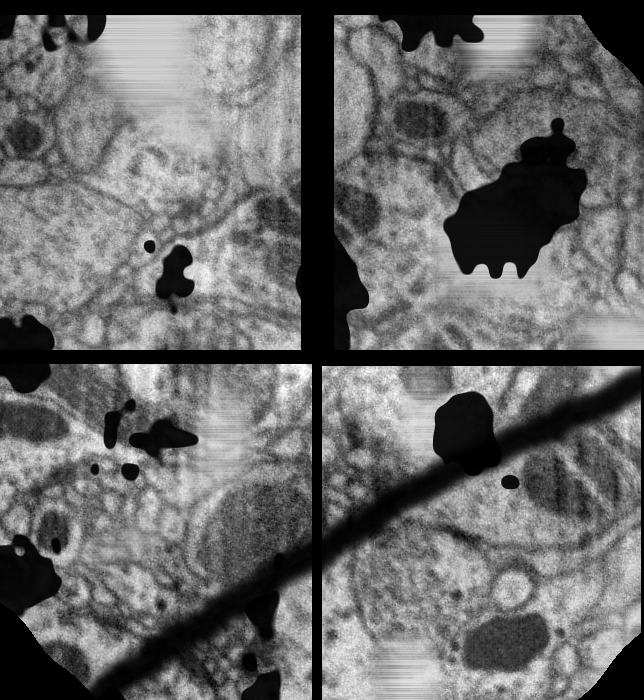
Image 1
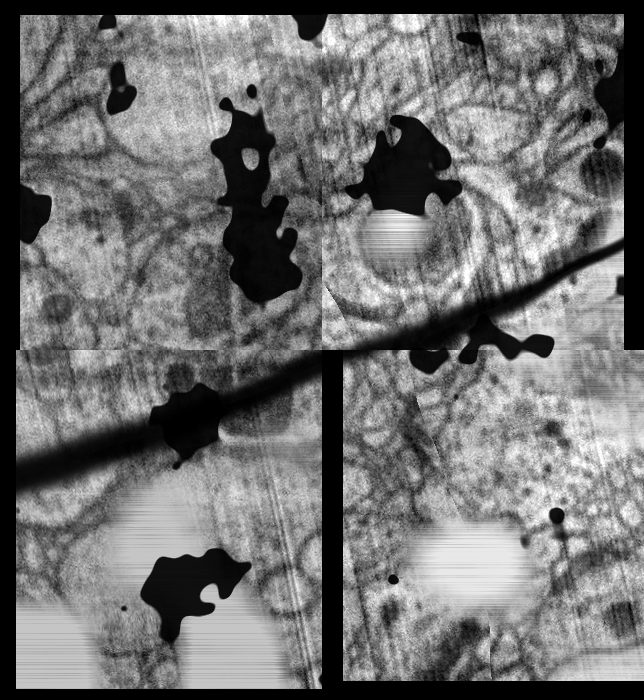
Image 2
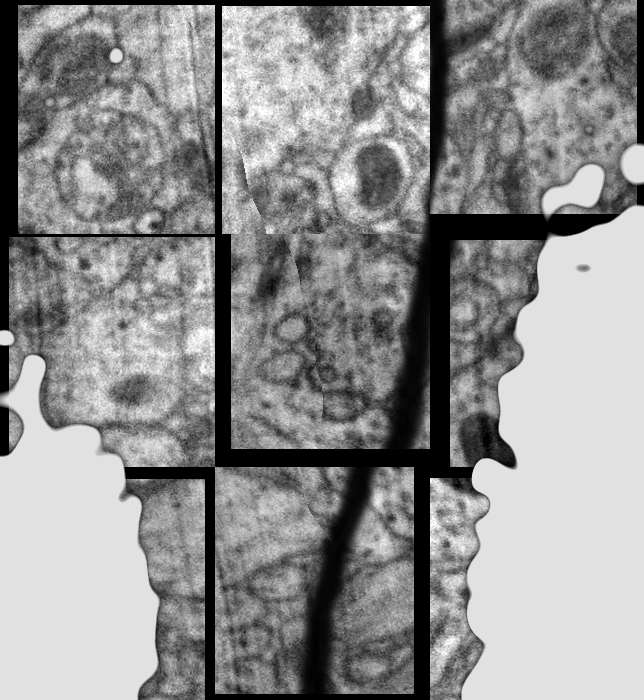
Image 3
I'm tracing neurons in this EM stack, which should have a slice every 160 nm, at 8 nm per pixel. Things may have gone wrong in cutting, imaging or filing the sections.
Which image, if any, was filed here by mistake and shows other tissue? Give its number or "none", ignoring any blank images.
none

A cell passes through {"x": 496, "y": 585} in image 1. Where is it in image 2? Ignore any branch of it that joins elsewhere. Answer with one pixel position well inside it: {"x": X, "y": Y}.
{"x": 289, "y": 592}

